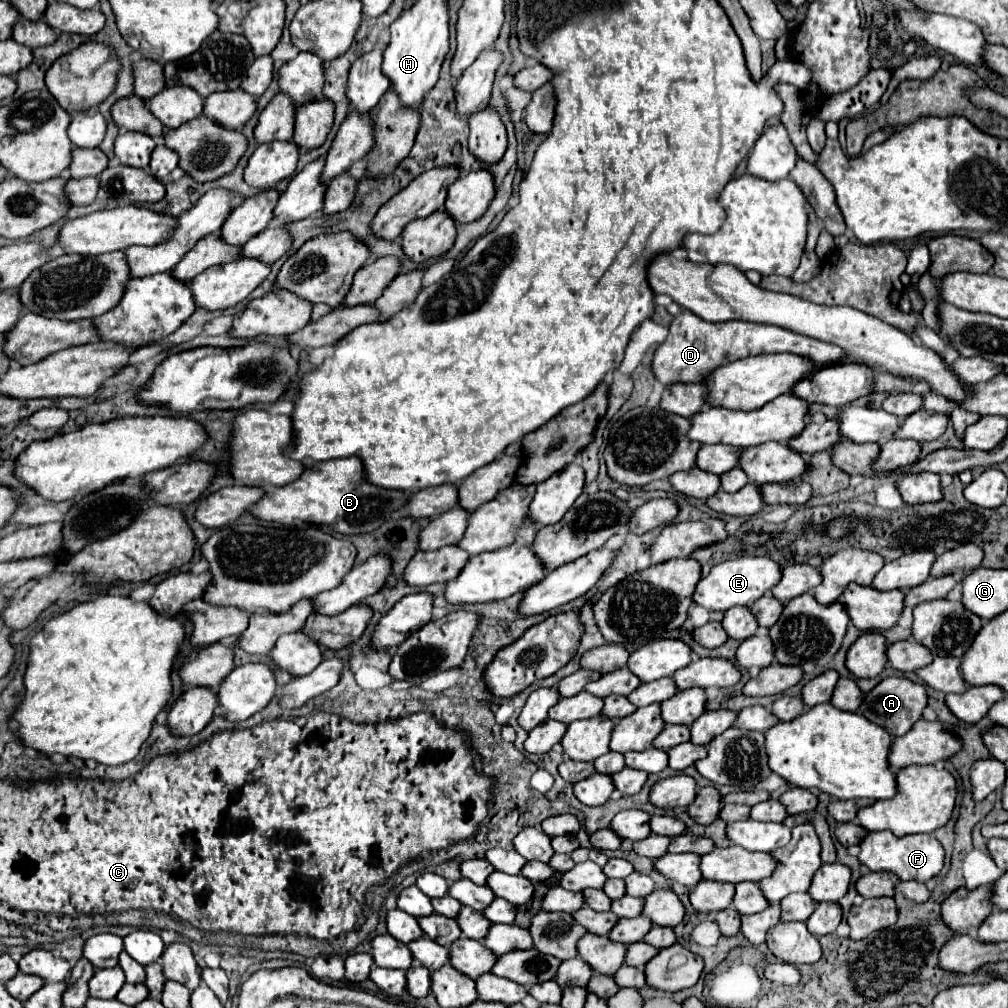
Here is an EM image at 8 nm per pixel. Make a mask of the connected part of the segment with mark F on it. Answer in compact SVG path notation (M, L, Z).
M889 830L885 832L869 832L863 842L859 844L861 852L859 852L859 862L865 864L869 870L877 872L877 870L887 870L893 872L899 880L919 880L919 882L927 882L929 878L937 876L939 870L943 868L943 858L945 852L941 848L941 844L937 842L935 836L931 834L915 834L915 836L903 836L897 838L893 836Z

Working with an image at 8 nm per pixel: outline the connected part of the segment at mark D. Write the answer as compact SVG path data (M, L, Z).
M689 310L679 312L671 326L669 326L669 336L665 342L657 348L655 358L653 358L653 374L661 384L675 384L675 382L703 382L709 370L715 370L719 366L725 366L729 362L747 358L747 356L757 356L757 354L779 354L779 352L789 352L797 354L803 358L809 358L815 364L831 364L831 362L841 362L845 360L845 352L829 342L821 342L815 338L805 338L801 334L783 330L779 326L771 324L755 324L755 322L707 322Z

